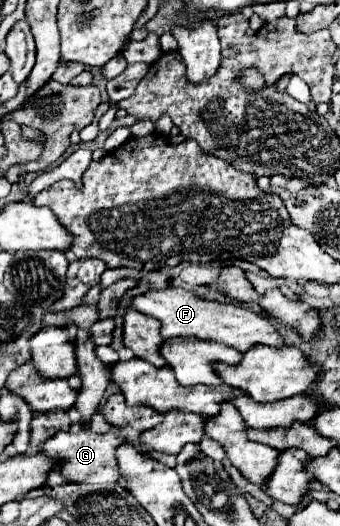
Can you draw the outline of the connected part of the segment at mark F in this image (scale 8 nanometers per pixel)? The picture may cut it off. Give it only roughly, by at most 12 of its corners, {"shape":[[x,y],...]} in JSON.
{"shape":[[183,288],[149,290],[131,308],[161,320],[163,338],[241,352],[285,346],[249,308]]}

